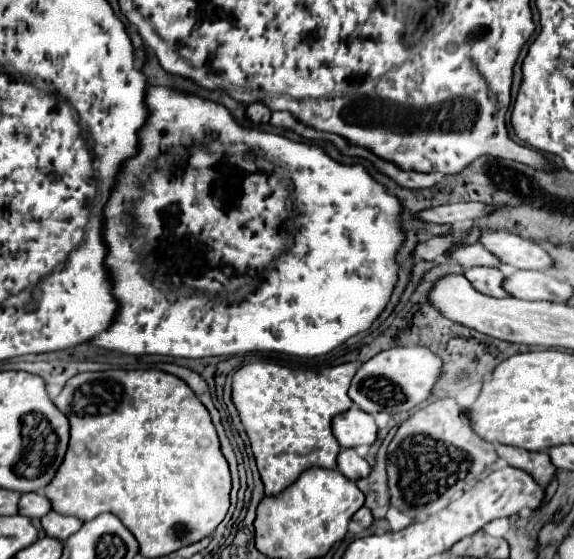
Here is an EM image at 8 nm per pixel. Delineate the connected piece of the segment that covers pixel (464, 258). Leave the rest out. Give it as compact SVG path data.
M477 243L477 245L459 245L455 251L453 251L453 255L451 255L451 259L455 261L455 263L459 263L459 265L463 265L465 269L469 269L469 267L499 267L499 269L503 269L505 265L503 263L499 263L499 257L495 257L489 249L485 249L481 243Z

